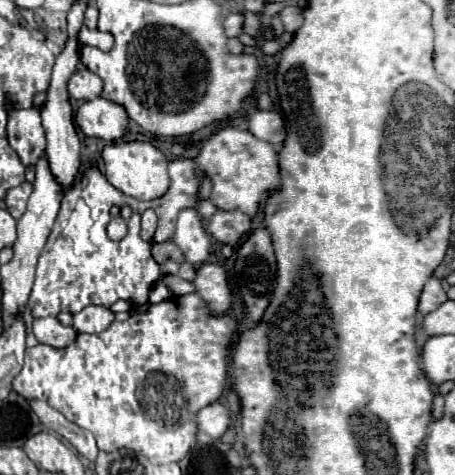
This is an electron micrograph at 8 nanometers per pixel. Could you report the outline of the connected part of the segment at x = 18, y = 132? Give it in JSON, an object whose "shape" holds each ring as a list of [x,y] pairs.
{"shape":[[[13,110],[9,112],[7,136],[11,148],[17,152],[25,166],[35,166],[45,152],[45,132],[41,126],[39,110]]]}

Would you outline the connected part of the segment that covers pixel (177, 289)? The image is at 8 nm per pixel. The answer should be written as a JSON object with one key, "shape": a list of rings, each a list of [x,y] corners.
{"shape":[[[167,274],[161,278],[163,284],[173,292],[173,296],[185,296],[185,294],[193,294],[195,288],[191,282],[183,280],[181,276],[173,276],[173,274]]]}

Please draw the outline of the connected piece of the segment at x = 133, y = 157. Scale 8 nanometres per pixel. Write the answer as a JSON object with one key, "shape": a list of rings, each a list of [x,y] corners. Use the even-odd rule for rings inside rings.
{"shape":[[[119,142],[103,148],[105,176],[107,180],[127,196],[137,200],[155,200],[169,190],[169,174],[167,174],[167,156],[147,142]]]}

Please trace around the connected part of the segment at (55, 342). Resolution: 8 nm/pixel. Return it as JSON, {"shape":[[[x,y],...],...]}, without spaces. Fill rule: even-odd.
{"shape":[[[55,316],[47,318],[35,318],[33,322],[33,334],[41,344],[51,344],[55,348],[63,348],[71,344],[77,336],[73,326],[63,326]]]}

